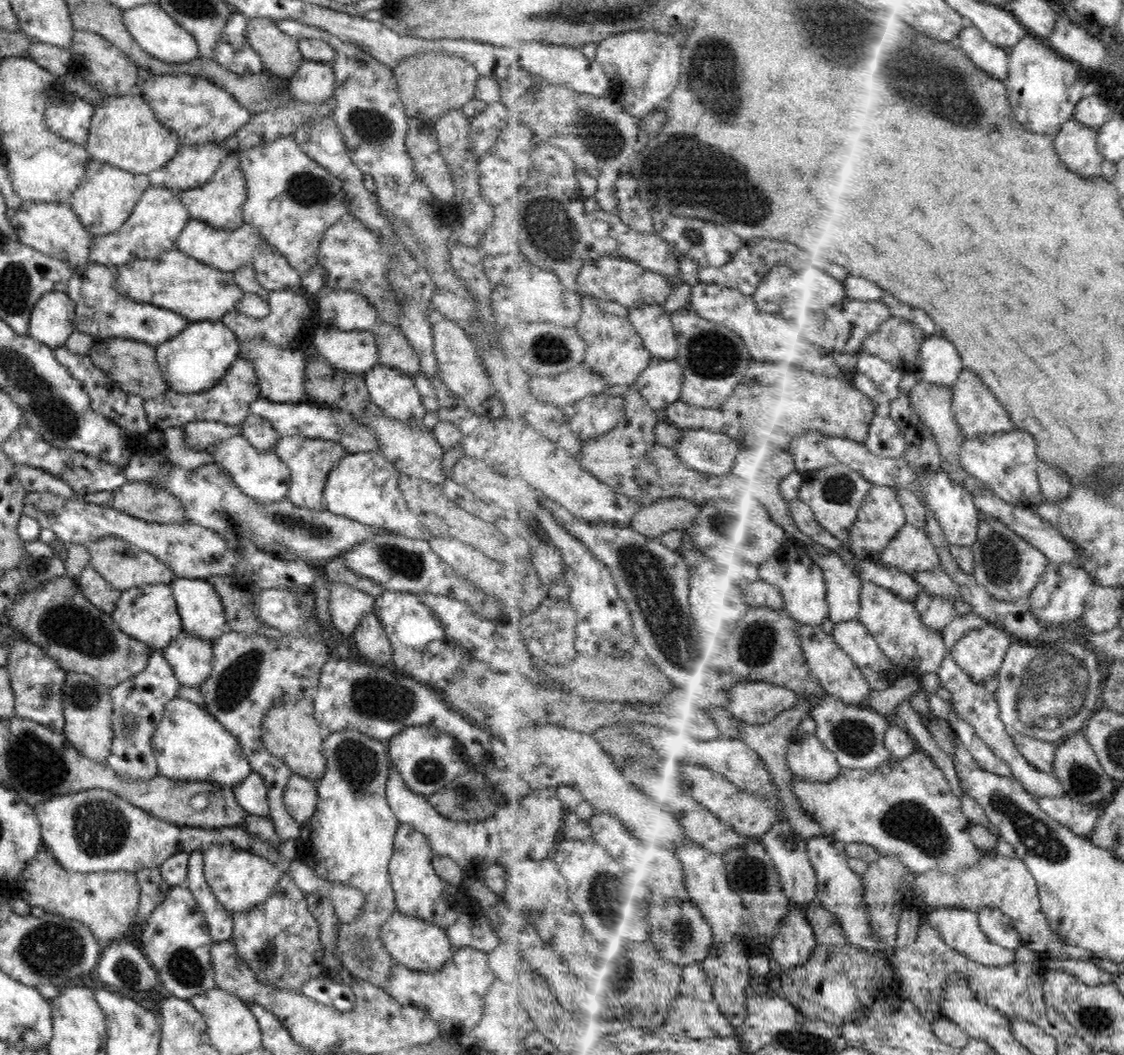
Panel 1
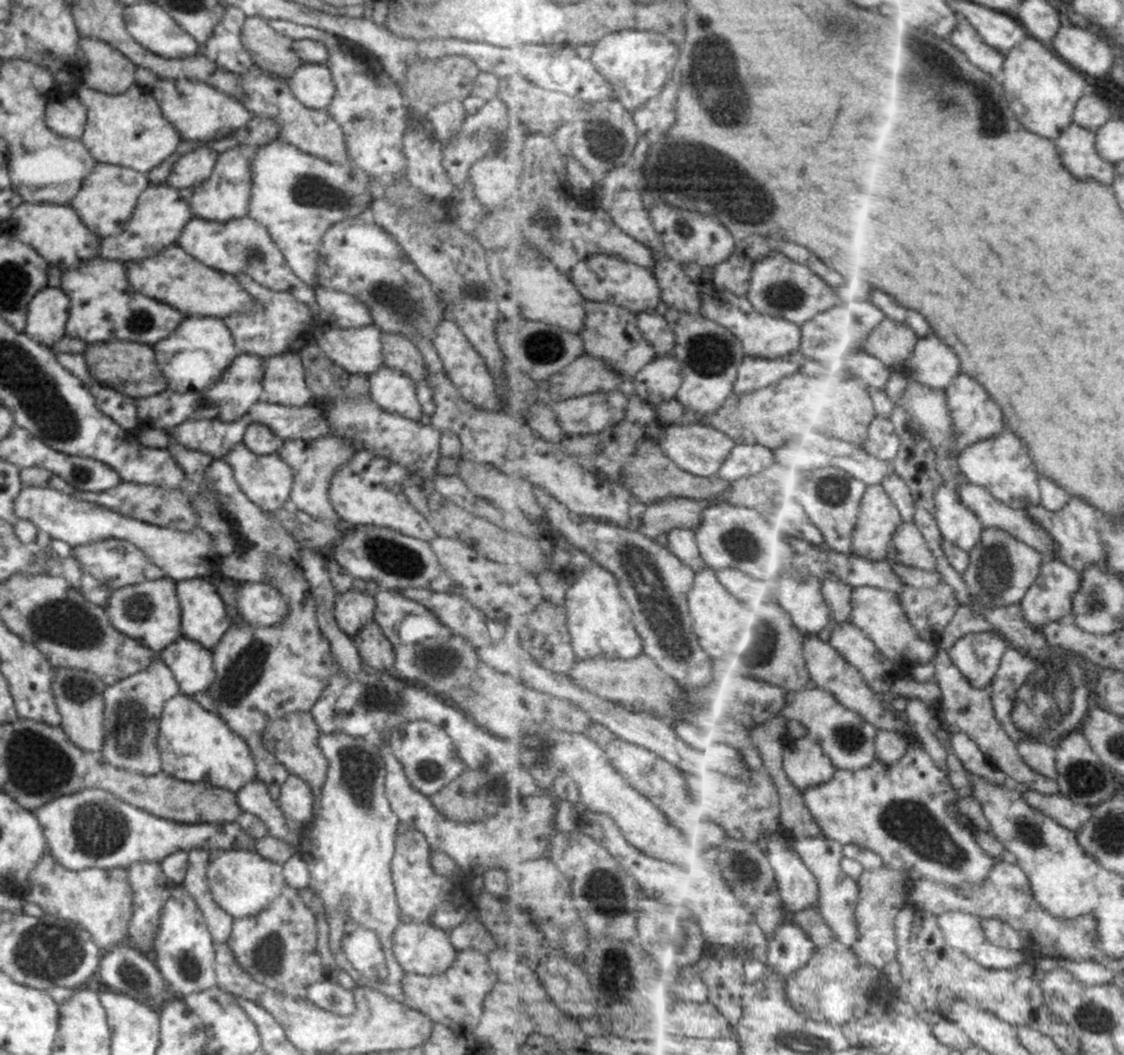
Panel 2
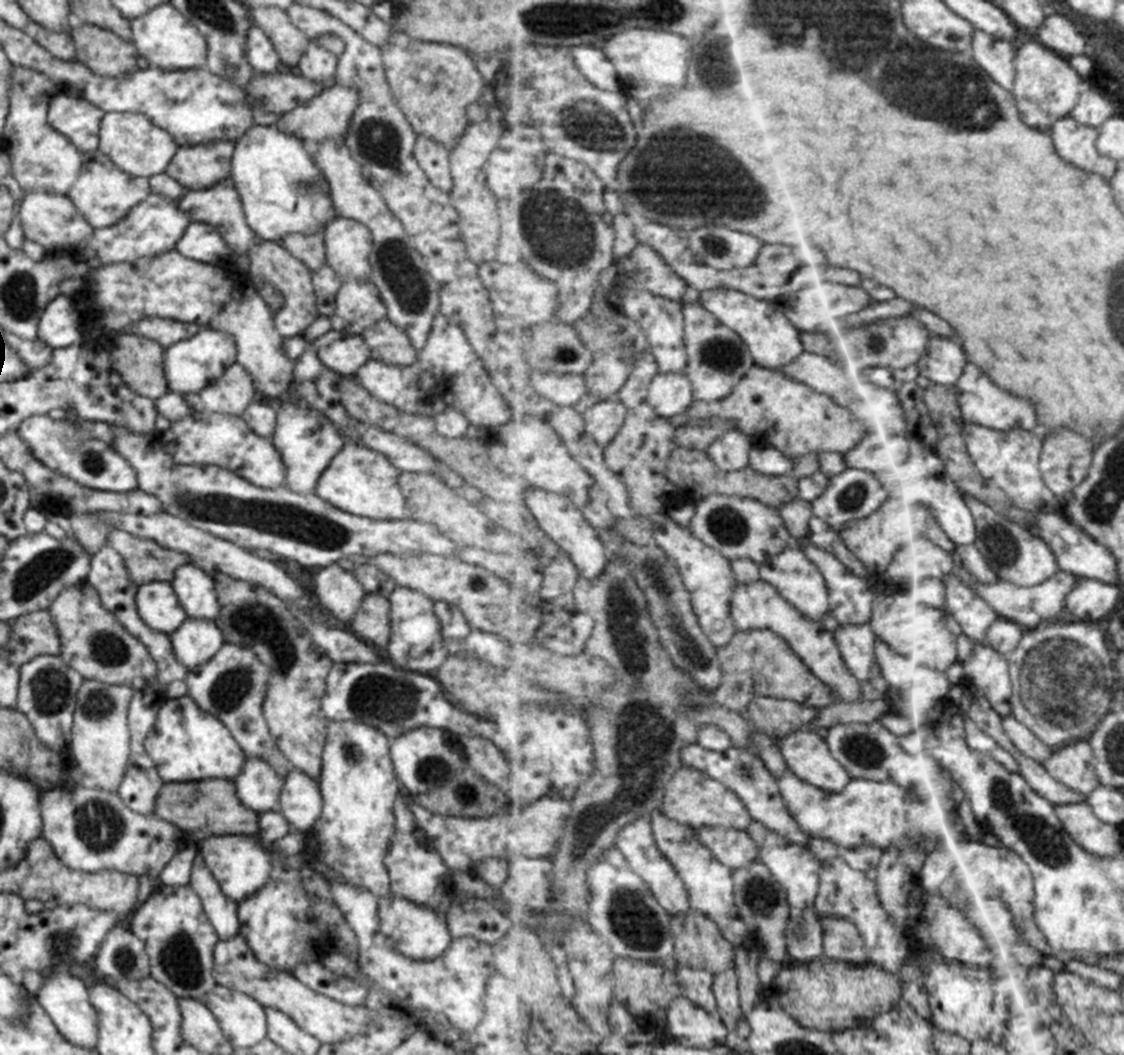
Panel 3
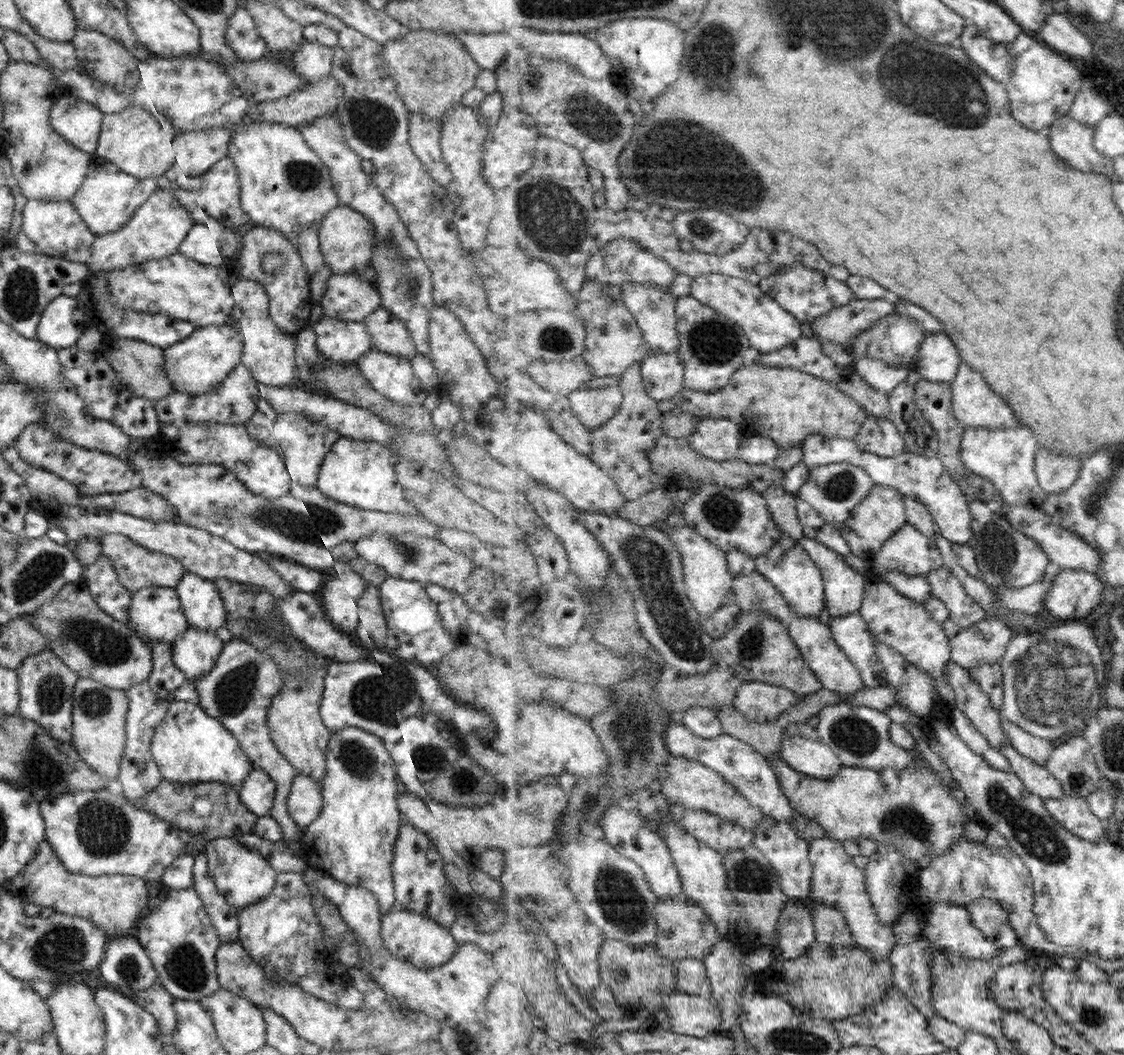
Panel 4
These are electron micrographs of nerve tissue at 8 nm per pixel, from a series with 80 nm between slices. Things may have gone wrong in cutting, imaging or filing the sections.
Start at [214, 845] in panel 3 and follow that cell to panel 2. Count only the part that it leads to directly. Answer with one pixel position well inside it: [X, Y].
[243, 884]

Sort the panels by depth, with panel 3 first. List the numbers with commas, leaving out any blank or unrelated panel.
3, 4, 1, 2

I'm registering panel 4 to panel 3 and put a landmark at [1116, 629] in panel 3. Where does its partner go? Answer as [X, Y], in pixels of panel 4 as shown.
[1114, 627]

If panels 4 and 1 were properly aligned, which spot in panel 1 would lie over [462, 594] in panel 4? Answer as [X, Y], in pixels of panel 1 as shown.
[463, 606]

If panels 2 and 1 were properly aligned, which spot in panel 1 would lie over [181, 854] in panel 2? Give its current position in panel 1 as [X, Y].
[180, 855]

